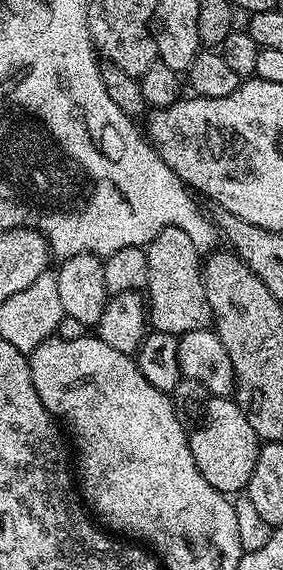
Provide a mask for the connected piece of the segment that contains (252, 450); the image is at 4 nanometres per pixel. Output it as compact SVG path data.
M209 397L204 400L204 407L205 420L194 431L192 428L188 432L191 457L195 457L195 465L199 473L203 473L207 485L219 489L224 495L236 496L248 488L251 473L255 473L261 443L247 417L243 417L236 398Z

